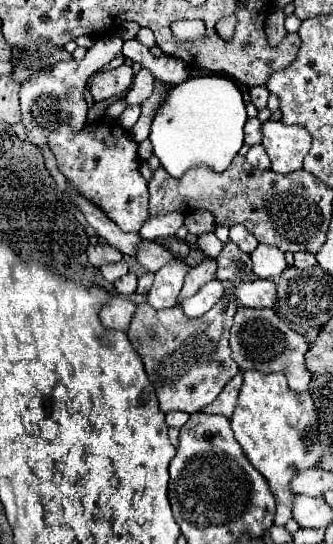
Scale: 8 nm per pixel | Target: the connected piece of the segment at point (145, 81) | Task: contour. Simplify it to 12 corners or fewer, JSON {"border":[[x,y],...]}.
{"border":[[142,68],[126,94],[128,104],[144,104],[154,76]]}

